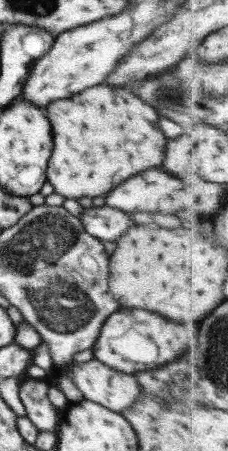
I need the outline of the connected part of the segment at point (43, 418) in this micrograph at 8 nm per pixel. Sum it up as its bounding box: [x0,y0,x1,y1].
[19,379,58,431]

